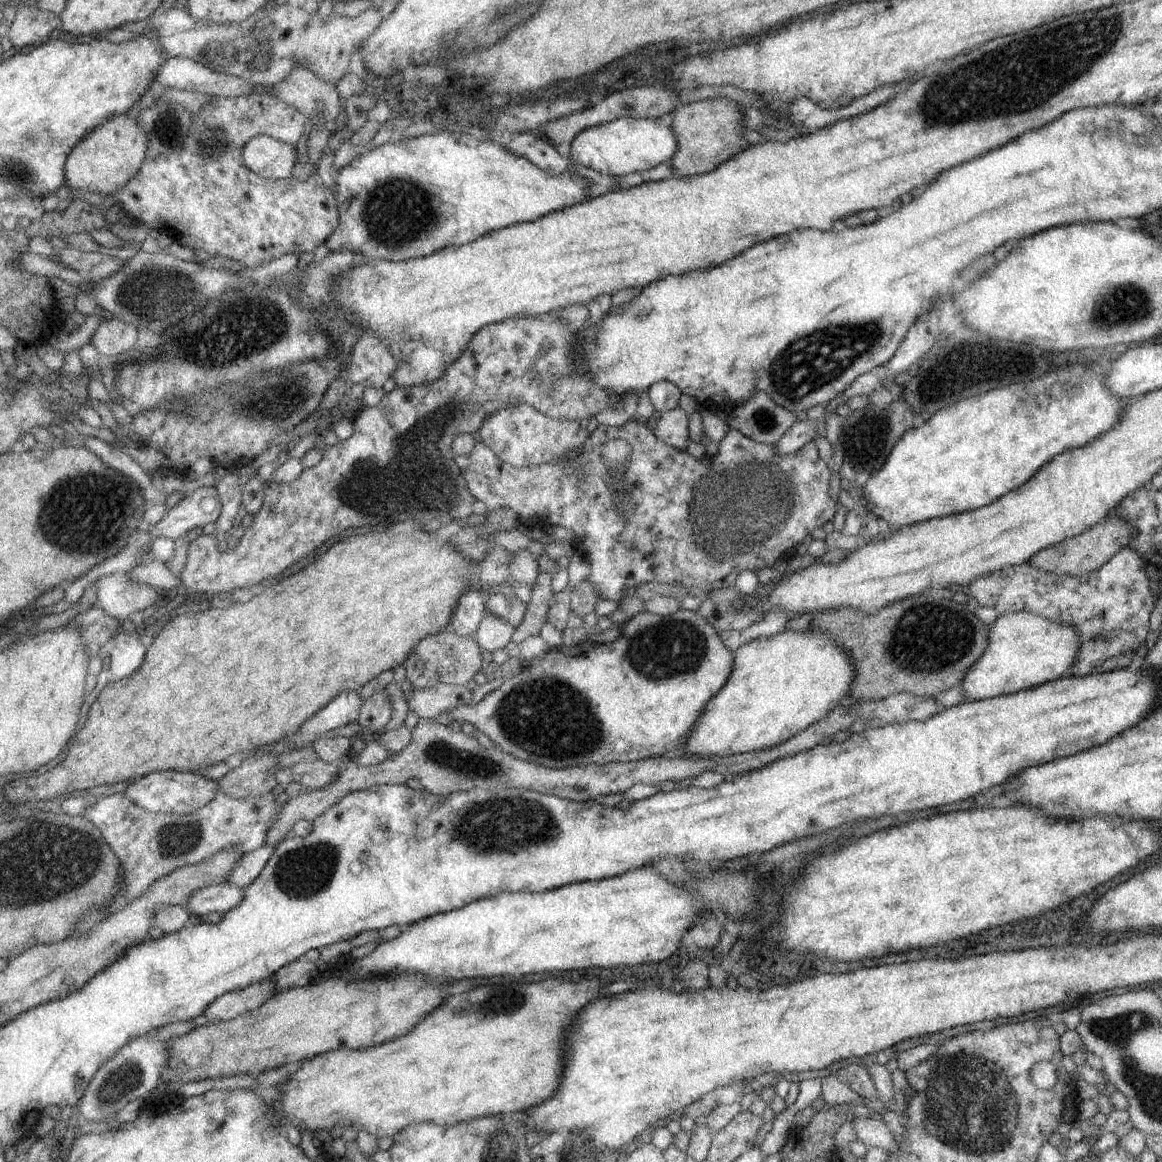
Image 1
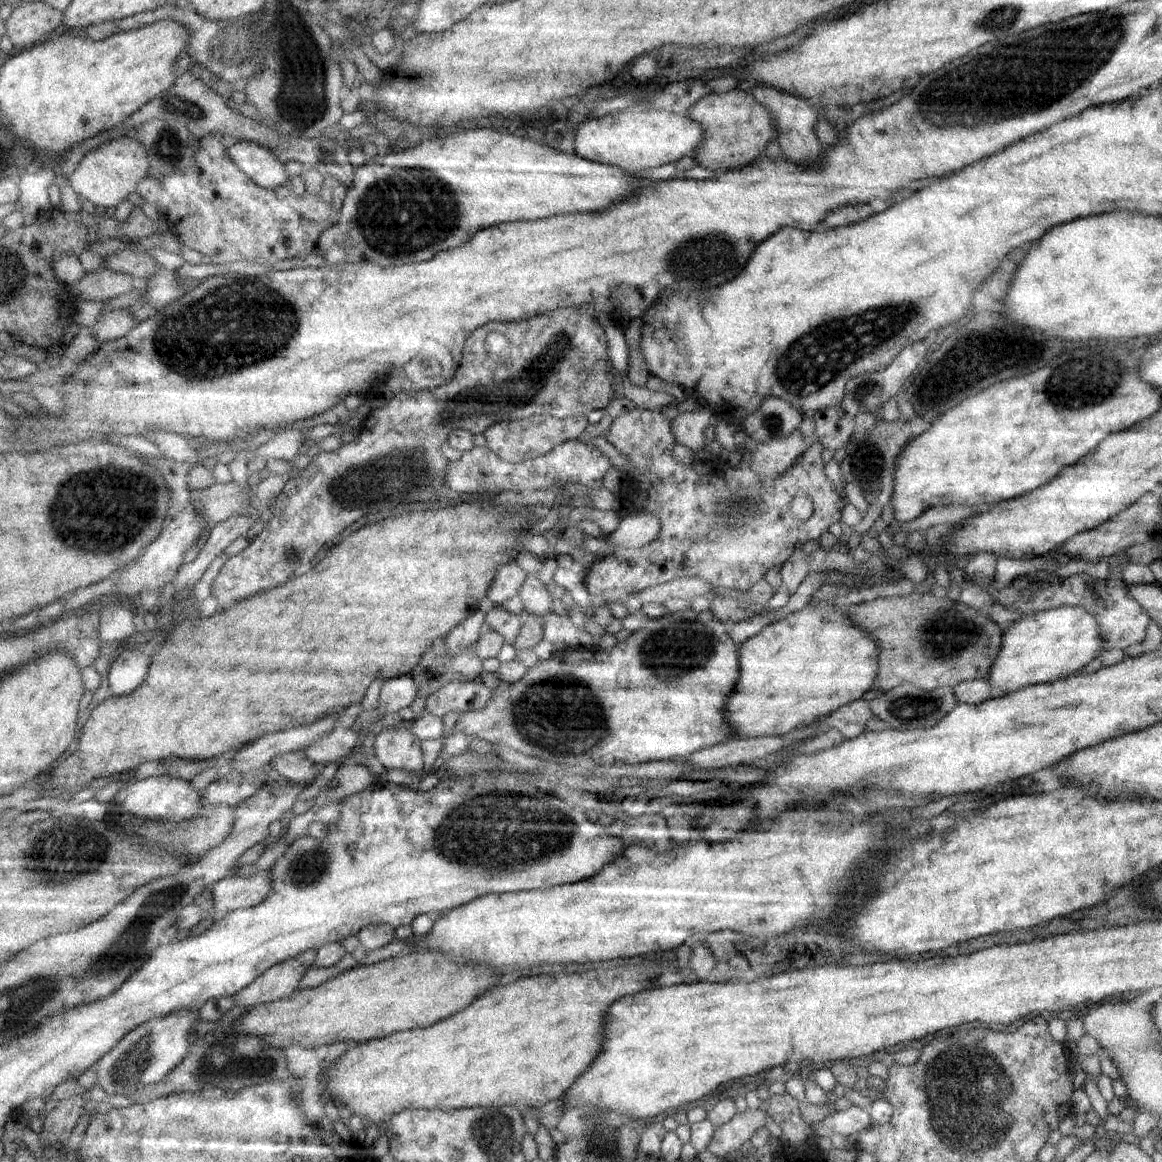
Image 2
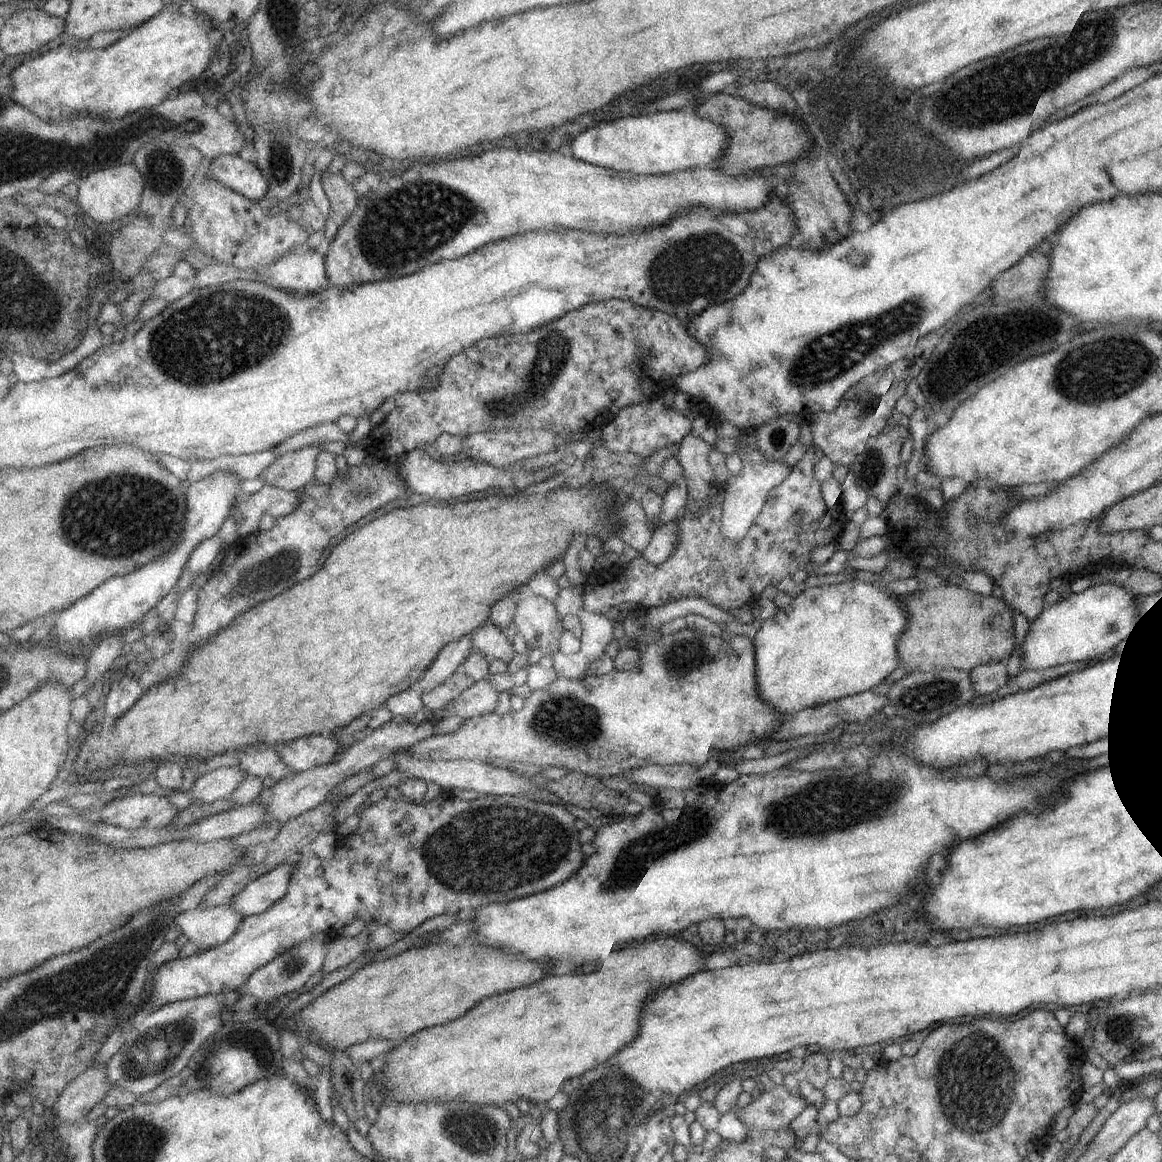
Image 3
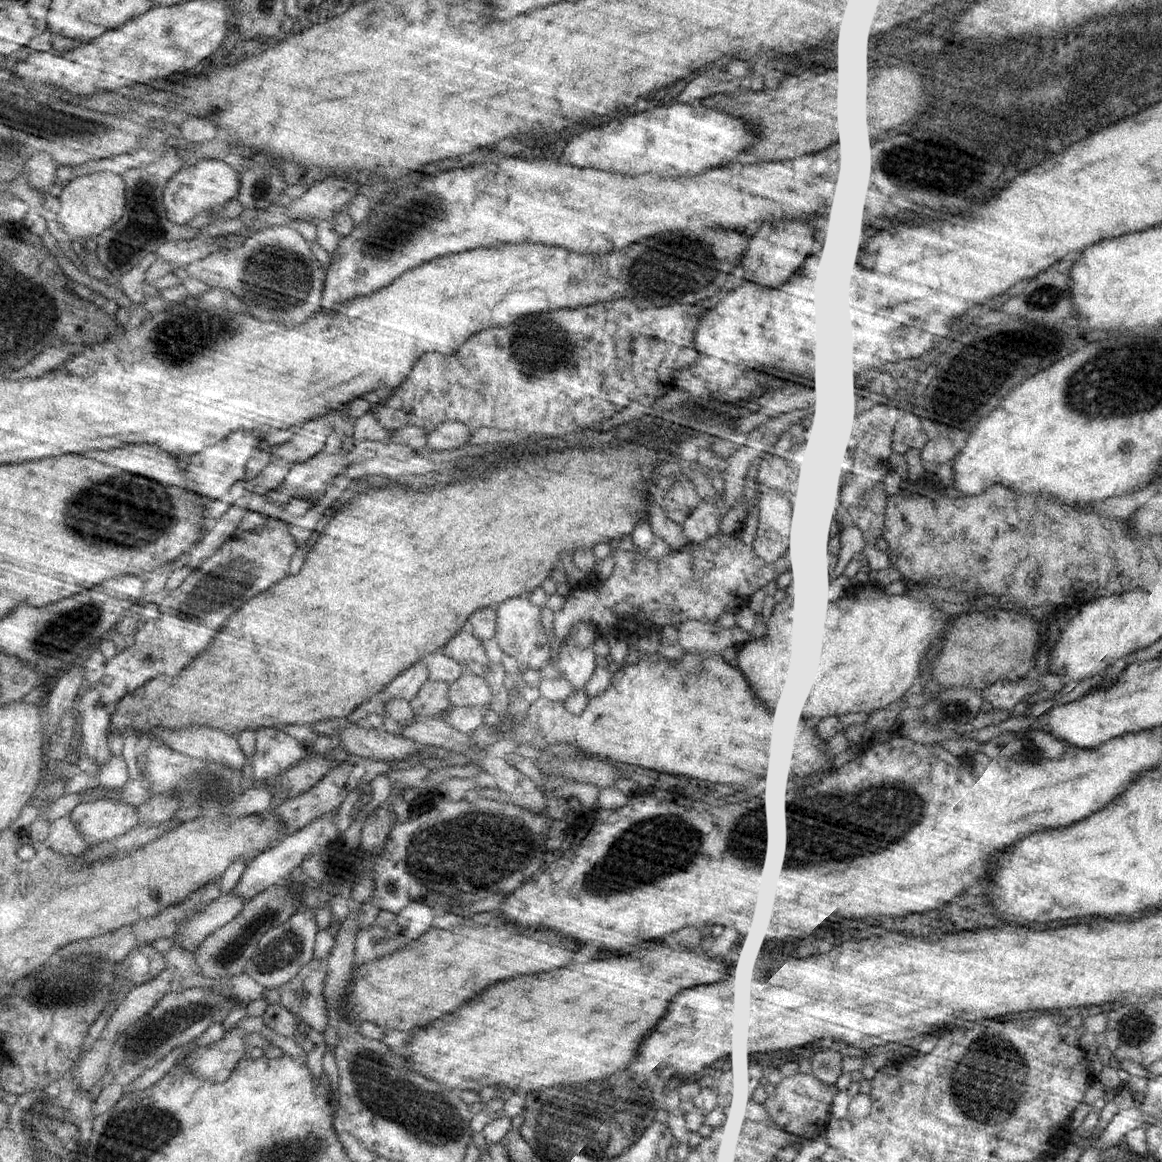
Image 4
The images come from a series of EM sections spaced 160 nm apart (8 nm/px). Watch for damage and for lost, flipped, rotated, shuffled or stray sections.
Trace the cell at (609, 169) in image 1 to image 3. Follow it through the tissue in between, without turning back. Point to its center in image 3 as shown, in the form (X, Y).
(670, 142)

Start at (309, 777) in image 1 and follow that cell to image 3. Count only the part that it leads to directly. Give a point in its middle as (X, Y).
(264, 764)

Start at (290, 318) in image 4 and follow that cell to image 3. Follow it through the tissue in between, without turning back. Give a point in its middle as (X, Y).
(301, 272)

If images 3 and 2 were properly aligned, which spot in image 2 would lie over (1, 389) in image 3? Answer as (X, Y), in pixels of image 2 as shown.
(6, 379)

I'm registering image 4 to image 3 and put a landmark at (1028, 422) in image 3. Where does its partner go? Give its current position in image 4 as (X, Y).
(1023, 444)

